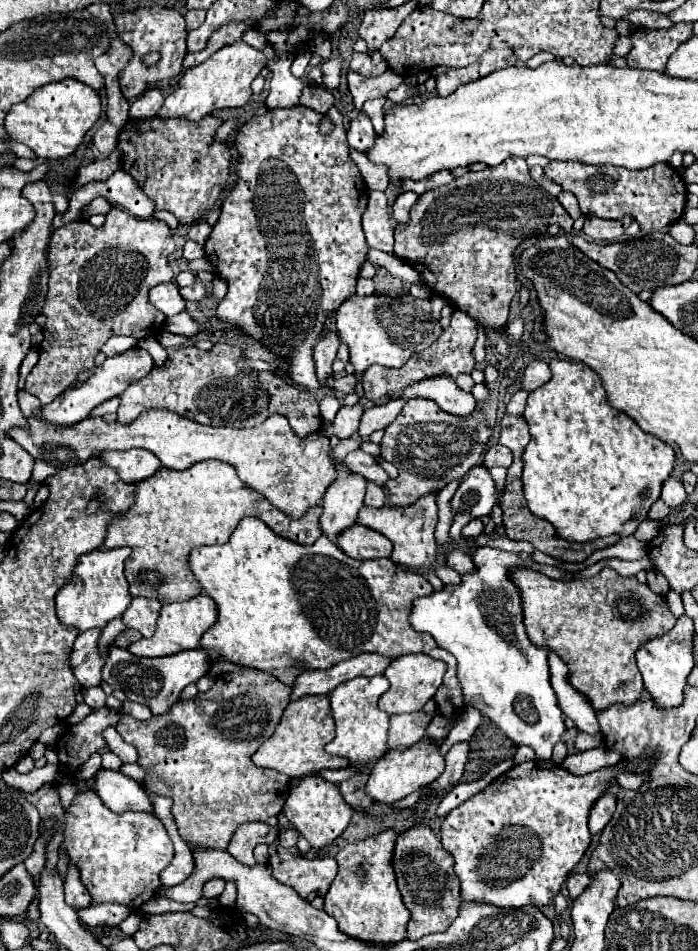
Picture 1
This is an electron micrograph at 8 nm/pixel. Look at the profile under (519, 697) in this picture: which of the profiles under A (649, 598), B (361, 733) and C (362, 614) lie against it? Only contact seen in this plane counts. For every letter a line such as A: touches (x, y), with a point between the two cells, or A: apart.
A: touches (520, 597)
B: apart
C: touches (437, 644)

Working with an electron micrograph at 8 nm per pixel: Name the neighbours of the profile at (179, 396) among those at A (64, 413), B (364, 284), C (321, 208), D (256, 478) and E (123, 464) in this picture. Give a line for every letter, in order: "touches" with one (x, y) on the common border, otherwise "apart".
A: touches (136, 381)
B: apart
C: touches (304, 388)
D: touches (222, 425)
E: apart

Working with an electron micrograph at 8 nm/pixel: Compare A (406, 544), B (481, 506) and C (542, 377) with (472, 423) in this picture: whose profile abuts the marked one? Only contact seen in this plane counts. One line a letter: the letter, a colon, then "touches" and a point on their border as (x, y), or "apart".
A: touches (411, 503)
B: touches (470, 469)
C: apart

